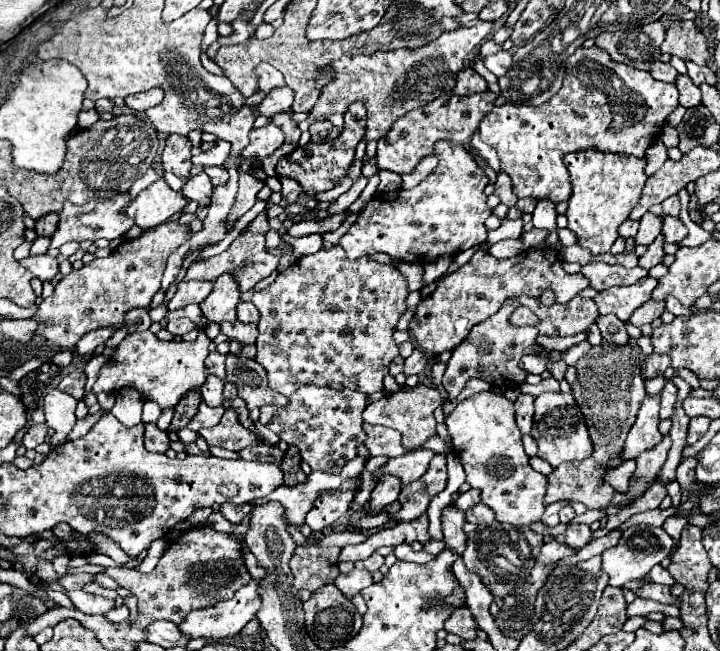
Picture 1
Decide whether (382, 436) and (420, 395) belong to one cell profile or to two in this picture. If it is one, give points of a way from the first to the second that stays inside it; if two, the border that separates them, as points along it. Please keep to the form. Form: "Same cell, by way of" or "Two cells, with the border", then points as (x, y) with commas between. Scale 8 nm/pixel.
Two cells, with the border (365, 423), (383, 425), (386, 427), (391, 427), (396, 431), (399, 431), (402, 434), (402, 445), (407, 449), (407, 452)

